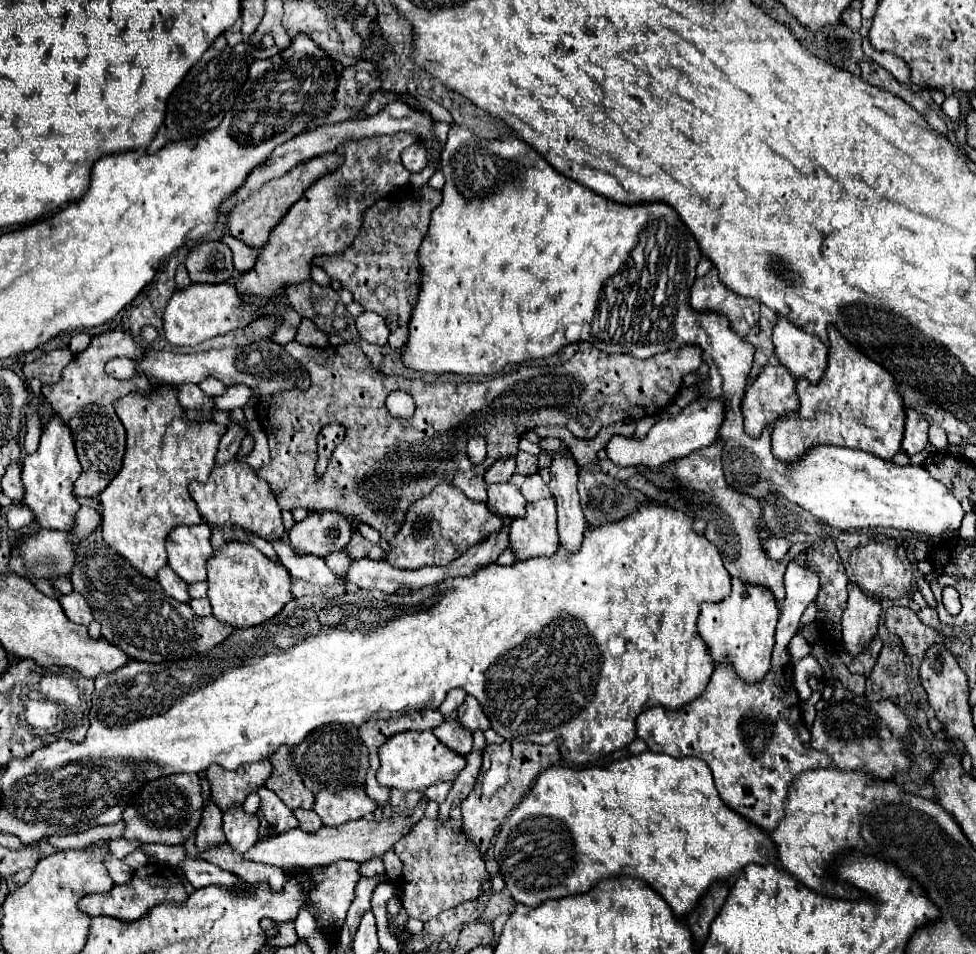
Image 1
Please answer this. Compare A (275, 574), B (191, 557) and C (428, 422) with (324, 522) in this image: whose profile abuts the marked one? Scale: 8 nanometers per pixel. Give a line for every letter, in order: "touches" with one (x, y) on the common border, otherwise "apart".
A: apart
B: apart
C: touches (334, 510)

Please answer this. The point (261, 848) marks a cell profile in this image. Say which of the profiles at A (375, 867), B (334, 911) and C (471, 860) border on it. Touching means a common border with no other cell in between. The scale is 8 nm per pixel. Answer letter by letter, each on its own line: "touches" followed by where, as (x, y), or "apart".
A: touches (371, 858)
B: touches (334, 862)
C: touches (403, 836)

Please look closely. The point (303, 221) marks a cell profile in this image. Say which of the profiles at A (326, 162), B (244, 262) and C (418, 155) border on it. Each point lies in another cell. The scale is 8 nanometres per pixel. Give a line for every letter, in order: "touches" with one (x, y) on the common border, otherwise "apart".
A: touches (299, 199)
B: touches (253, 265)
C: touches (400, 157)

